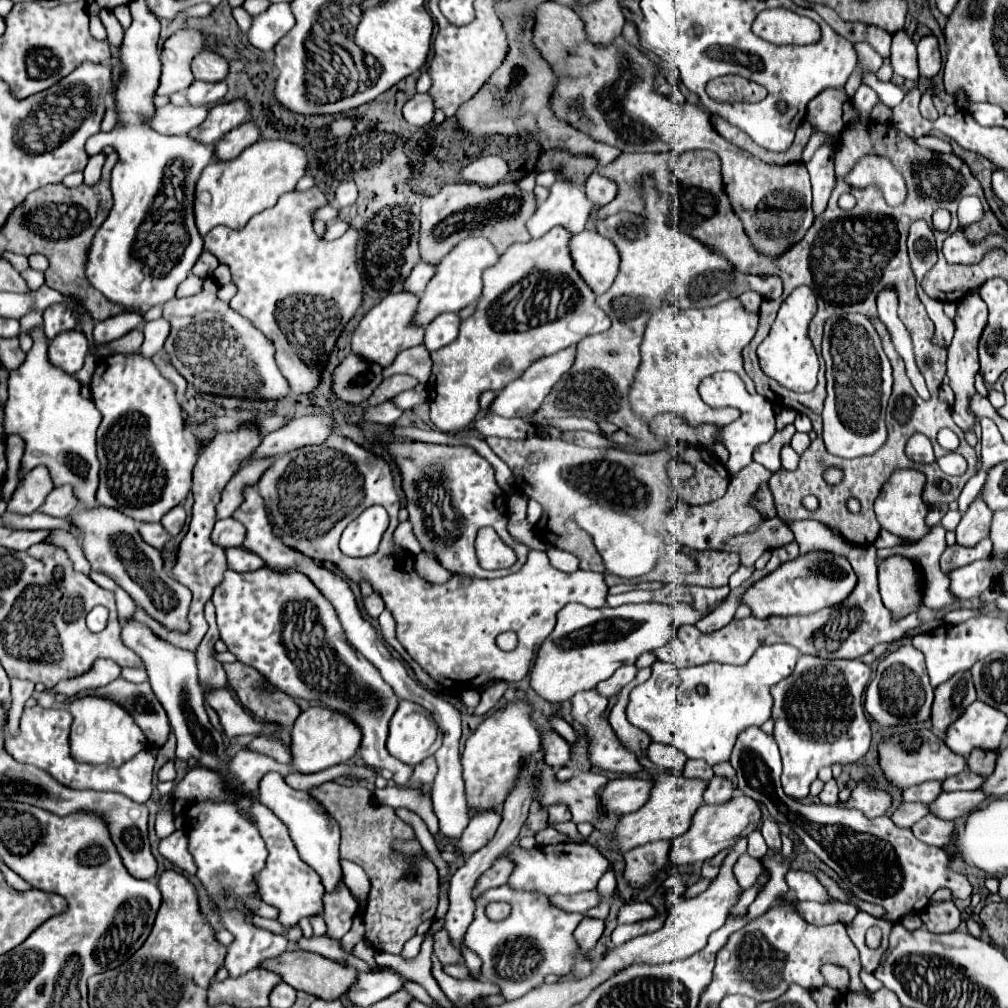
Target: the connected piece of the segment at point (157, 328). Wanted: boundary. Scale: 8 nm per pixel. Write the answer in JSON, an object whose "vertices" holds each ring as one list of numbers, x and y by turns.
{"vertices":[[165,319,149,321,143,325,143,333,145,333,145,341,141,345,141,355,151,359,153,353,163,349,163,343,169,335,169,321,165,321]]}

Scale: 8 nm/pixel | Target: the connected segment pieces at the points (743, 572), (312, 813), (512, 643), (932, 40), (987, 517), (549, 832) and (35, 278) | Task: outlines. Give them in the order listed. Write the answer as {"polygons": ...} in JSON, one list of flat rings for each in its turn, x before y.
{"polygons":[[[740,565,739,567,740,568,731,575,731,579,729,579,729,587,731,587,731,589,739,587,755,570,755,568,744,568,745,566,743,565]],[[269,773,267,777,263,777,259,785,259,803,267,805,287,825,301,859,317,871,325,891,333,893,343,879,339,859,339,827,331,821,331,817,327,817,325,809,313,797,309,797,307,791,297,791,289,787,279,773]],[[504,632,496,638,498,647,504,651,511,651,517,646,517,635,514,632]],[[923,37,917,44,917,60,921,77,935,77,941,69,941,53,937,45,937,37]],[[983,491,975,497,975,501,969,505,969,509,963,513,959,525,957,525,957,543,971,547,979,539,989,535,989,523,993,517,993,511,989,511,987,503,983,501]],[[547,827,547,829,539,831,539,833,535,835,535,839,537,839,537,843,539,843,539,845,553,845,553,843,575,843,575,839,571,839,571,837,563,835,563,833,559,833,559,831,555,831,553,827]],[[29,269,29,273,21,273,21,275,23,275,23,279,27,281,27,285,29,285,33,291,37,291,41,285,45,285,45,275,43,275,41,271]]]}

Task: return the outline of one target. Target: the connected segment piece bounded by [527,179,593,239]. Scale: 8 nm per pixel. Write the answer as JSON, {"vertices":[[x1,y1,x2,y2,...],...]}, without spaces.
{"vertices":[[559,179,549,189,549,199,539,203,535,215,527,223,533,239,541,237,555,225,565,225,573,233,581,233,593,209,593,201,585,195,585,187]]}

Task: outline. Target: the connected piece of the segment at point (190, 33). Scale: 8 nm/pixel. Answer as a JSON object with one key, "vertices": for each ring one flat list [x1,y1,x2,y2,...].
{"vertices":[[185,27,173,33,161,51,163,75,157,89,157,95,171,95,177,91,185,91,193,83,191,61,205,49,205,39,199,29]]}

